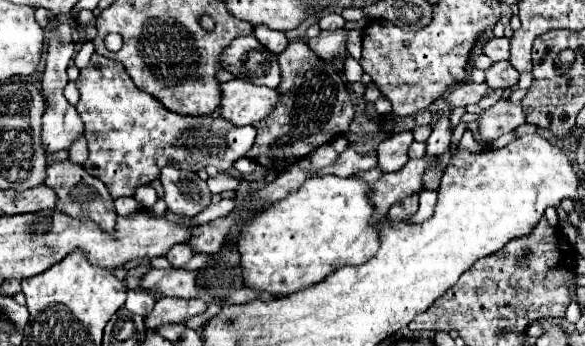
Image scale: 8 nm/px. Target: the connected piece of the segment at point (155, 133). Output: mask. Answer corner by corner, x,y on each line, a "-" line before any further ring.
95,56
91,68
85,70
85,76
81,70
75,84
81,92
75,108
83,116
89,142
89,158
83,168
107,186
113,200
133,196
137,186
157,180
163,166
191,172
215,166
219,172
227,172
249,152
255,140
253,126
233,128
219,116
193,118
169,112
159,100
137,88
119,62
103,56

